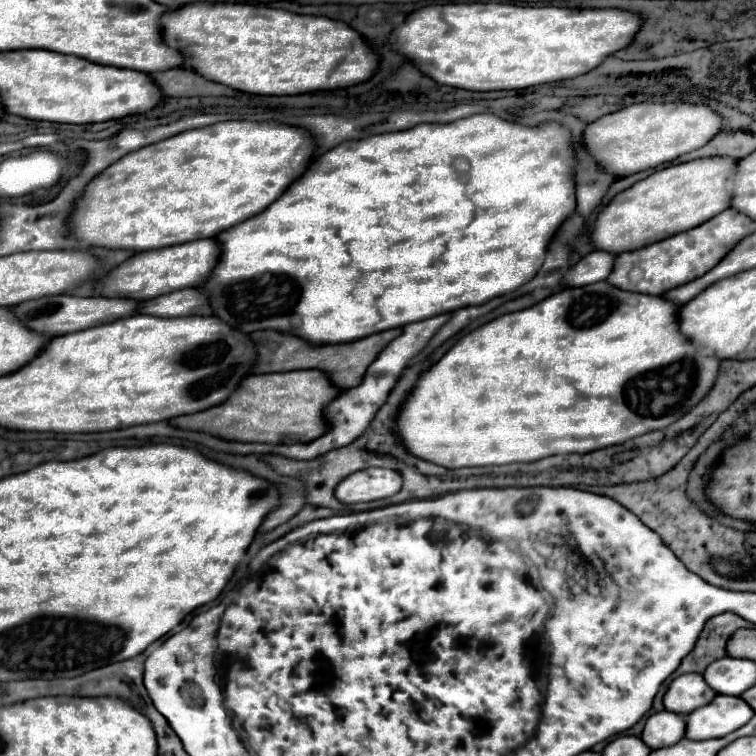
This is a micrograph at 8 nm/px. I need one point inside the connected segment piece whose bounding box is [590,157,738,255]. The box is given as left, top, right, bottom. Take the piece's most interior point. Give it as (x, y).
(671, 200)

